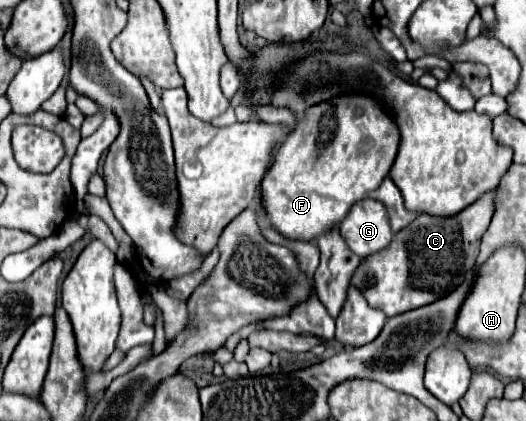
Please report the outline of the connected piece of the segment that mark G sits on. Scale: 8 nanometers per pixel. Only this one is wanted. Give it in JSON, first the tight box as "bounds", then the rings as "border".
{"bounds":[340,199,392,257],"border":[[[362,199],[340,223],[340,235],[348,249],[358,257],[380,253],[392,241],[392,229],[386,207],[376,199]]]}

